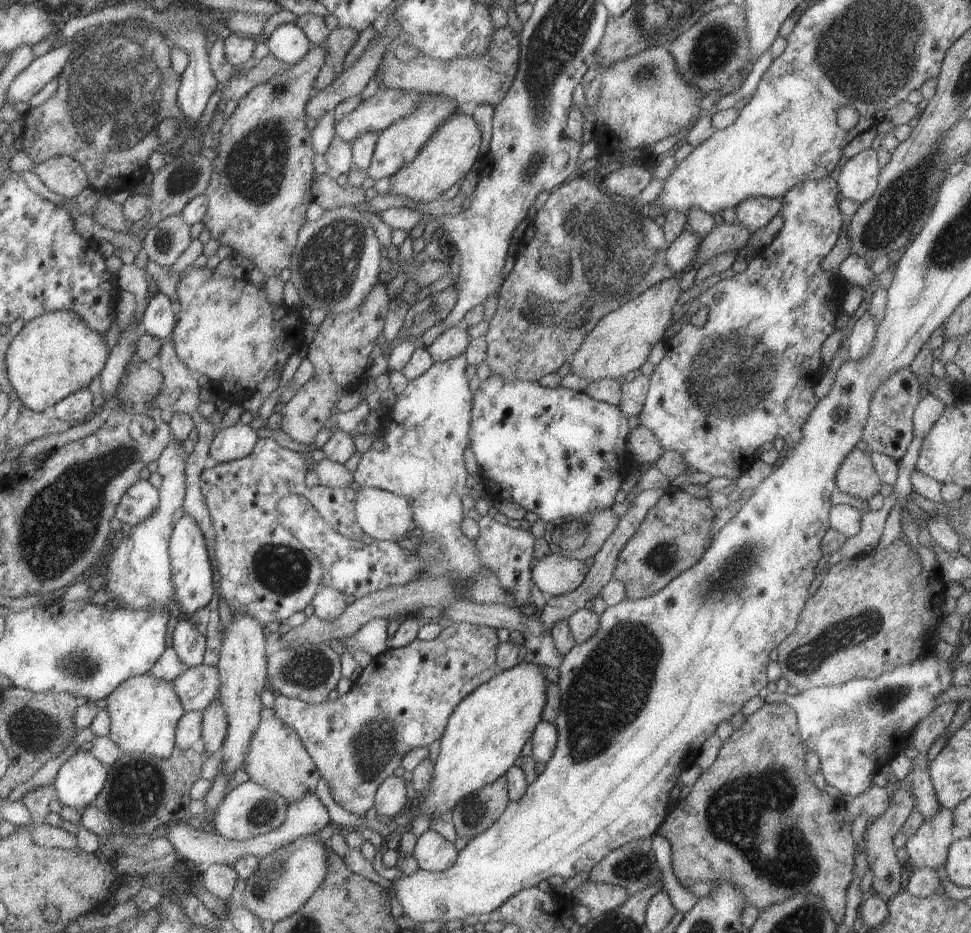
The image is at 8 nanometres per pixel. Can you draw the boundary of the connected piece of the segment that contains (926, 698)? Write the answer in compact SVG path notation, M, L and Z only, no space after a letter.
M931 651L923 652L921 660L895 668L875 679L852 679L841 685L811 688L796 696L786 693L770 693L765 703L784 703L796 713L797 725L804 748L814 751L819 758L819 771L824 782L837 789L841 796L856 797L871 786L875 772L887 763L892 756L908 744L910 731L923 721L934 708L933 699L951 686L949 661L936 658Z

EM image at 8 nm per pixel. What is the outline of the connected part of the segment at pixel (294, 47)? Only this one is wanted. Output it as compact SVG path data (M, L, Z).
M290 22L277 25L273 32L263 39L269 55L289 65L302 60L311 47L301 28Z

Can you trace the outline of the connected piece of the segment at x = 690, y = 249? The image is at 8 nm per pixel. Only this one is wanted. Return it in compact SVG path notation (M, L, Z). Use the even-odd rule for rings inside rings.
M687 228L667 246L664 262L671 273L681 274L690 267L691 262L696 258L700 238L701 236Z

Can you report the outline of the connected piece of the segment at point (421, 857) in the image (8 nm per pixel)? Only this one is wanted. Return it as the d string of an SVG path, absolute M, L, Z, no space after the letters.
M425 829L417 837L412 858L417 862L418 869L423 871L447 871L456 860L458 853L453 844L447 842L437 832Z

